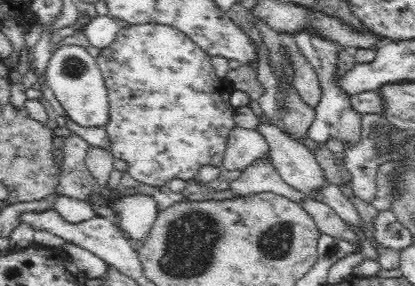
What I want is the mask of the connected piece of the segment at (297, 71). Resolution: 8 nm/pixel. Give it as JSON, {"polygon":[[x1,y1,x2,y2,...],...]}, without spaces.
{"polygon":[[280,35,281,45,287,51,288,61,293,67,291,75,291,84,295,92,301,96,304,103,308,103,310,107,315,108,318,105,321,89,317,75,313,72,313,67,307,62,302,55,295,41,292,41,290,35]]}

